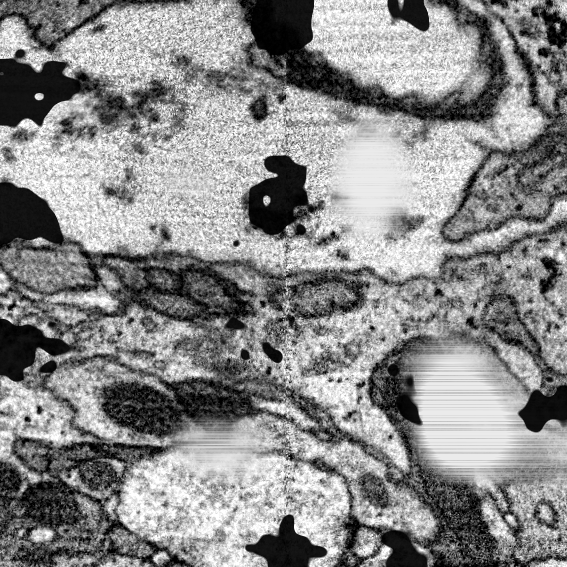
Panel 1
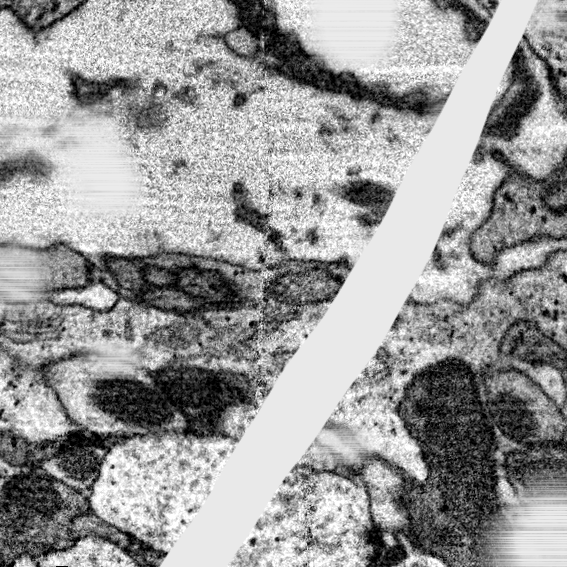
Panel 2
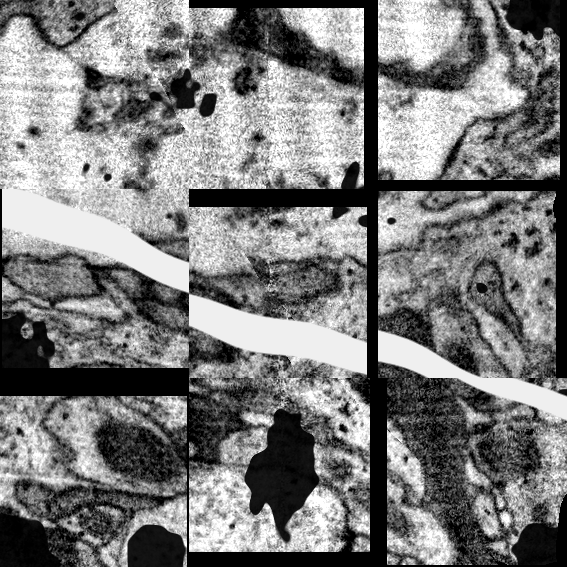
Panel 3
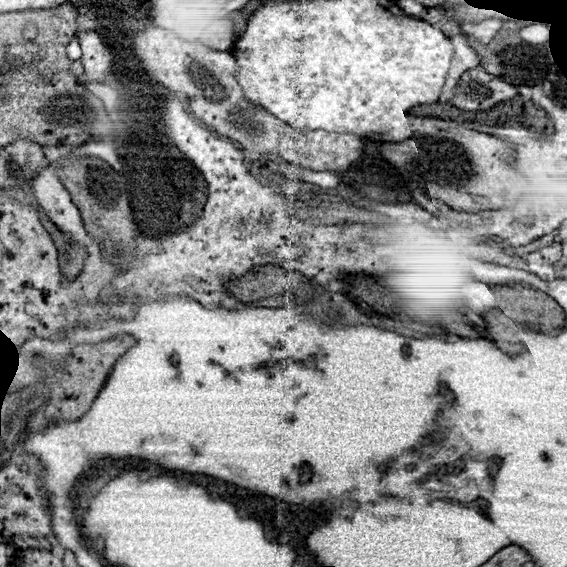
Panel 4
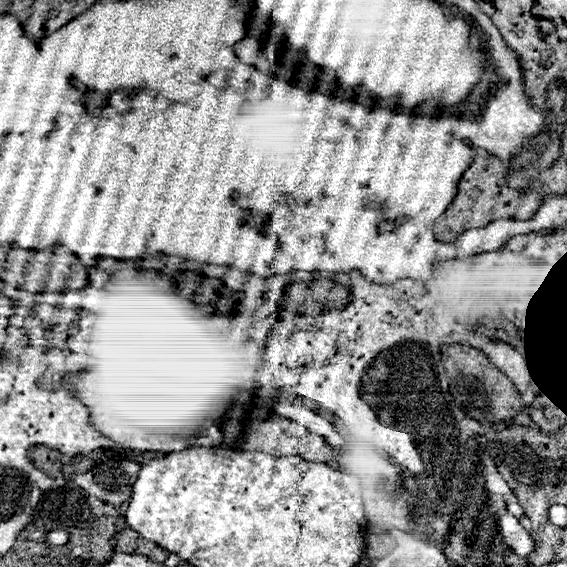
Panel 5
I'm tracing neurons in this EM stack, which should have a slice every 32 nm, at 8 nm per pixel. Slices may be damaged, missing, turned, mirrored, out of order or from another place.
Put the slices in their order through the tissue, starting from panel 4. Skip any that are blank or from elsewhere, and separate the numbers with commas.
4, 3, 1, 5, 2

